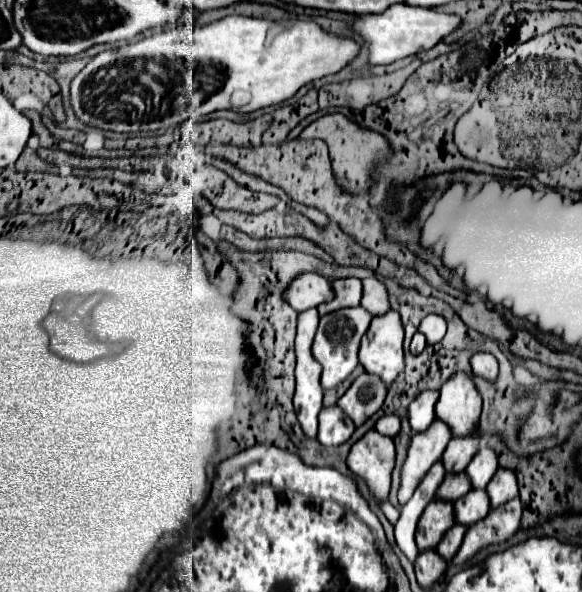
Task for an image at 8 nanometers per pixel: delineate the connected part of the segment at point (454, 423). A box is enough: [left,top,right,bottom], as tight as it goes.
[435,374,481,436]

